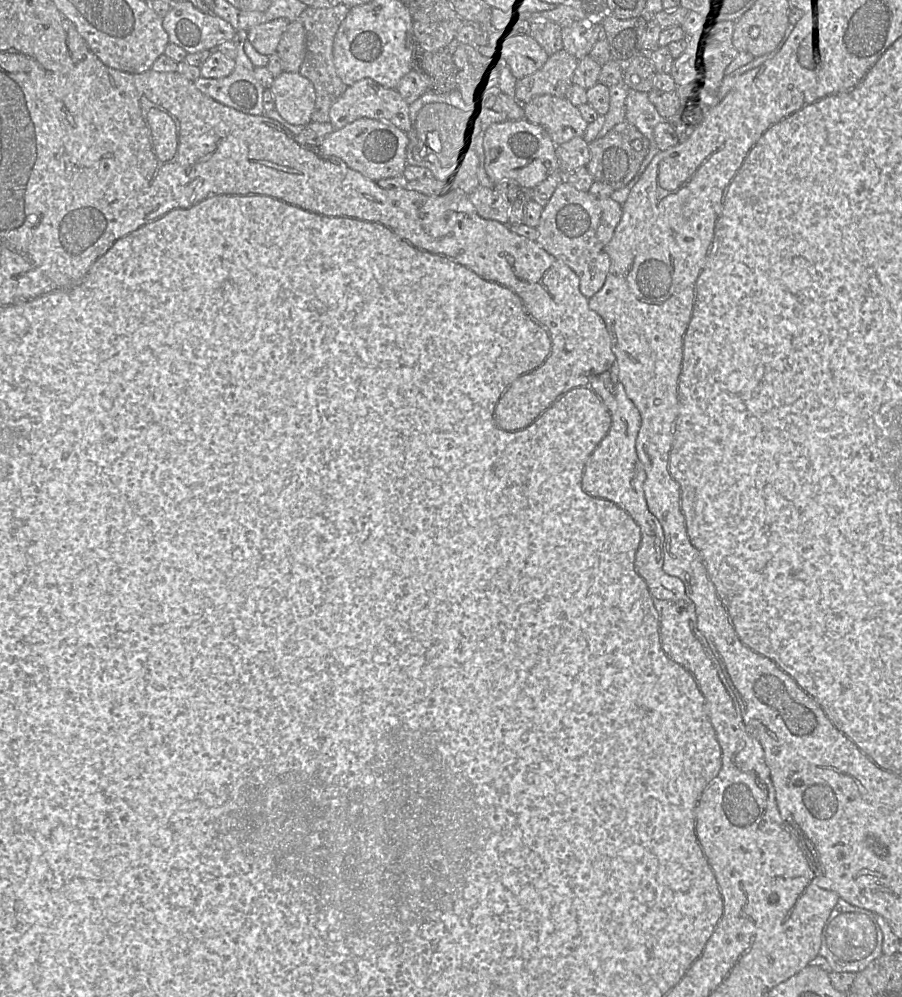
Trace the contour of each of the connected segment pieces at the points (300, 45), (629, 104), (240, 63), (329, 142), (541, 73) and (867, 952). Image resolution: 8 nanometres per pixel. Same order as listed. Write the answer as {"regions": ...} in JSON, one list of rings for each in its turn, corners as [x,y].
{"regions":[[[[299,20],[289,23],[277,47],[285,72],[299,72],[306,55],[306,32]]],[[[628,89],[626,98],[626,121],[633,124],[649,141],[649,149],[637,173],[645,171],[654,156],[659,152],[654,139],[657,124],[665,121],[650,102],[648,93]]],[[[246,30],[235,32],[233,42],[237,49],[235,68],[223,78],[199,77],[194,85],[205,95],[224,106],[250,115],[263,115],[265,88],[254,77],[254,65],[245,53]]],[[[360,118],[334,130],[318,146],[325,155],[343,160],[351,169],[373,181],[402,175],[407,164],[408,134],[391,123],[371,118]]],[[[564,49],[549,56],[539,70],[516,82],[515,99],[524,105],[542,95],[565,97],[578,62]]],[[[839,897],[823,927],[819,954],[826,958],[832,971],[858,973],[883,954],[882,943],[883,934],[876,913]]]]}

